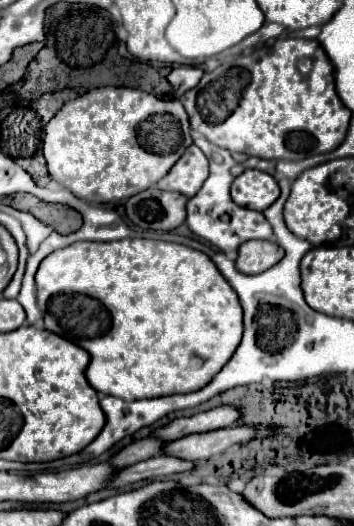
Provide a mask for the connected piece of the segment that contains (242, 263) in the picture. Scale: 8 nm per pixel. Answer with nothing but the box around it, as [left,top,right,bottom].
[236,240,284,274]

